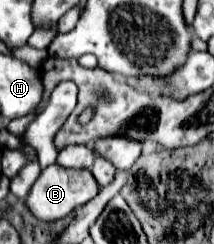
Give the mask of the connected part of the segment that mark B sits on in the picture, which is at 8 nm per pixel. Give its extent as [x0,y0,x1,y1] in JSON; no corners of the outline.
[26,163,100,221]

